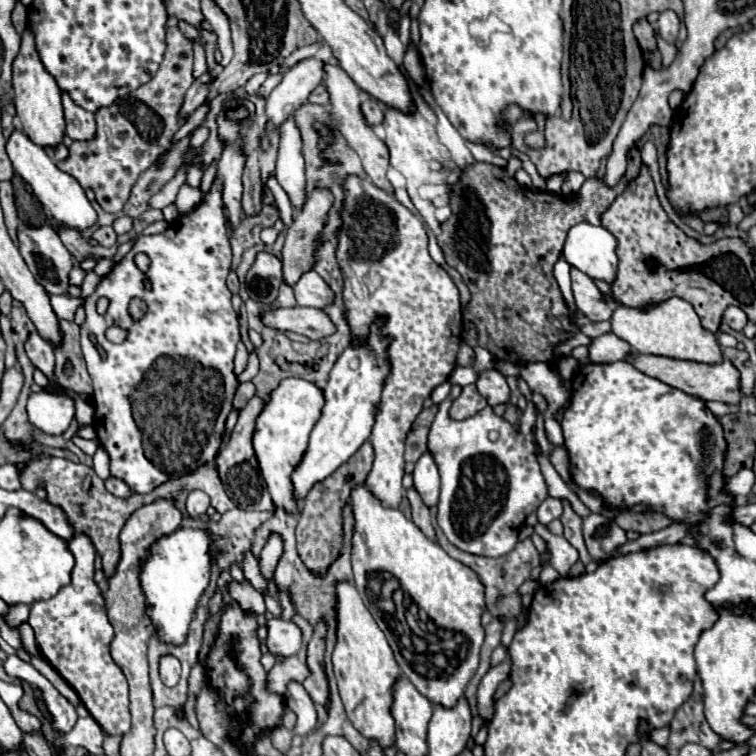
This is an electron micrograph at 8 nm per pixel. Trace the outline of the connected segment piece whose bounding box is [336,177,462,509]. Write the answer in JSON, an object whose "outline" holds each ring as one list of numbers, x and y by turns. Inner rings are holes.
{"outline":[[348,177,344,187,346,187,346,203,342,211,344,225,340,229,340,243,338,243,336,257,346,277,344,281,344,301,348,309,346,317,350,317,350,325,354,325,354,337,364,337,370,321,374,321,378,315,386,315,388,321,384,325,384,333,392,339,388,347,392,371,386,377,376,423,370,435,370,441,376,451,376,459,366,479,366,487,384,507,398,509,404,497,402,477,404,477,406,433,410,431,414,417,422,411,424,399,430,397,432,389,444,383,452,373,452,369,456,367,456,353,462,343,460,295,450,275,430,257,428,235,424,231,422,221,412,211,408,211,402,203,398,203,392,195,388,195,368,179]]}

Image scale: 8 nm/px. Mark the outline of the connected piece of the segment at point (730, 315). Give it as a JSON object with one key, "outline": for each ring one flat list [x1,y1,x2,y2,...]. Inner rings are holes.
{"outline":[[728,307,724,313,724,323,734,331,742,331,744,325,748,323,748,317,740,307]]}

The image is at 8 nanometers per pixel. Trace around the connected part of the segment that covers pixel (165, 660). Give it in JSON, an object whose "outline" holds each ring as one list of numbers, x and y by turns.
{"outline":[[174,655,160,657,160,679,164,685,174,687,180,679,180,661]]}

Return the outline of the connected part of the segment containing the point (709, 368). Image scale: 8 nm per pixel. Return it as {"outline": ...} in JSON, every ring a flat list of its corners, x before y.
{"outline":[[632,351,632,355,626,361,632,363,642,373,646,373,654,379,660,379,666,385,682,389,684,393,688,393,692,397,722,401,722,403,728,403,728,405,734,405,734,407,740,405,740,399,742,399,740,371,730,361,722,361,718,365,706,365,706,363,696,363,696,361,678,361,678,359,658,357,658,355,642,355,642,353,636,353,636,351]]}

